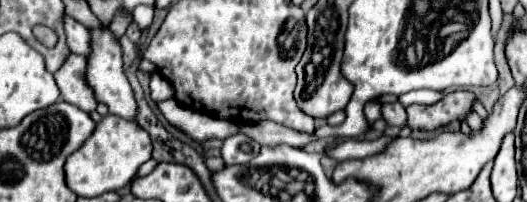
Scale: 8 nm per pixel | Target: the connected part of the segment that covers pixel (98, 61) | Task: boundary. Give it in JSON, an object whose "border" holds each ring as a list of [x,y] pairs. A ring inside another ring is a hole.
{"border":[[[107,26],[103,28],[93,28],[91,32],[91,54],[87,58],[87,70],[85,70],[85,80],[87,86],[93,88],[93,94],[99,104],[105,104],[111,114],[133,120],[137,114],[137,104],[133,100],[133,90],[127,82],[127,76],[123,74],[123,50],[119,40],[109,32]]]}

